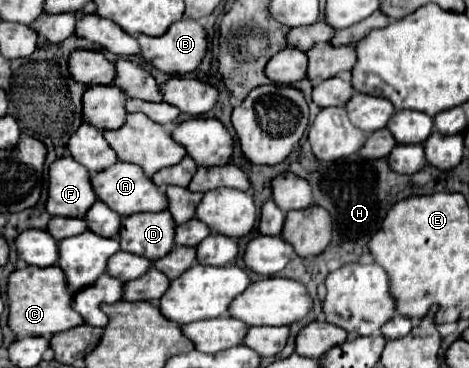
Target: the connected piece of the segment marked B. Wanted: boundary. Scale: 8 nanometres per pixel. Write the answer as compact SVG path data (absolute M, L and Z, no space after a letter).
M182 18L178 22L174 22L166 34L162 36L146 36L146 34L140 34L138 36L138 42L142 46L142 56L154 66L158 68L160 72L166 72L170 76L184 76L184 74L190 74L194 72L200 62L204 60L206 56L206 50L208 50L208 42L206 42L206 30L196 22L196 20L190 20L190 18Z

